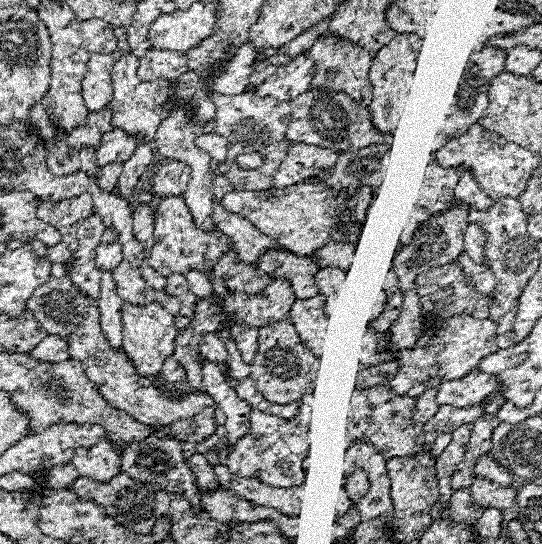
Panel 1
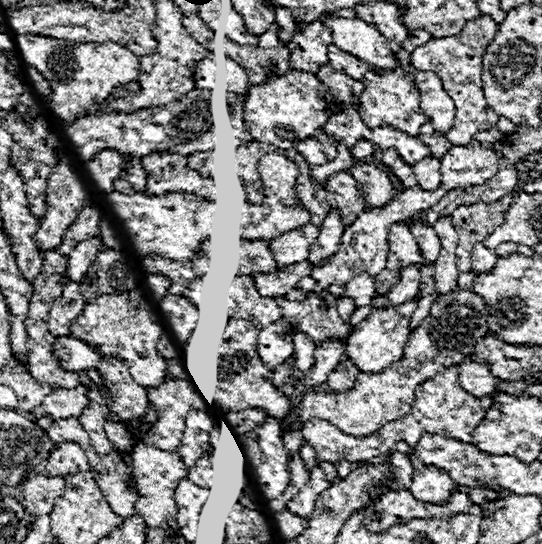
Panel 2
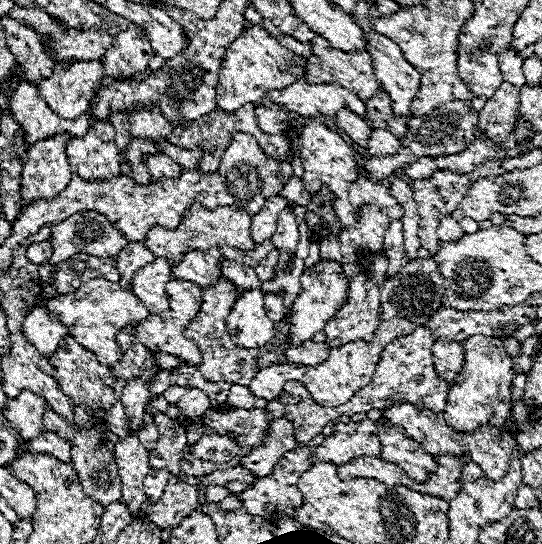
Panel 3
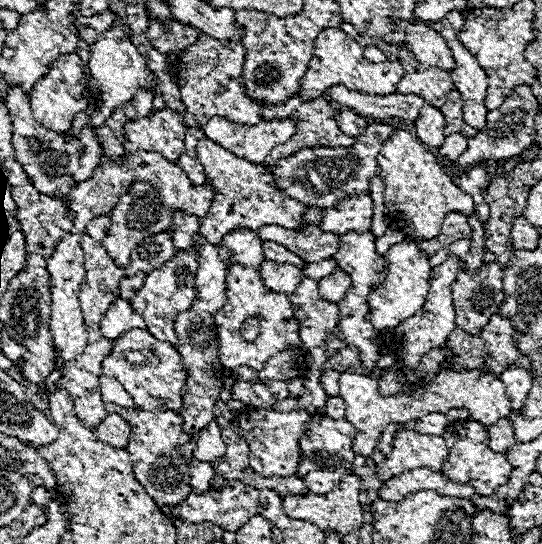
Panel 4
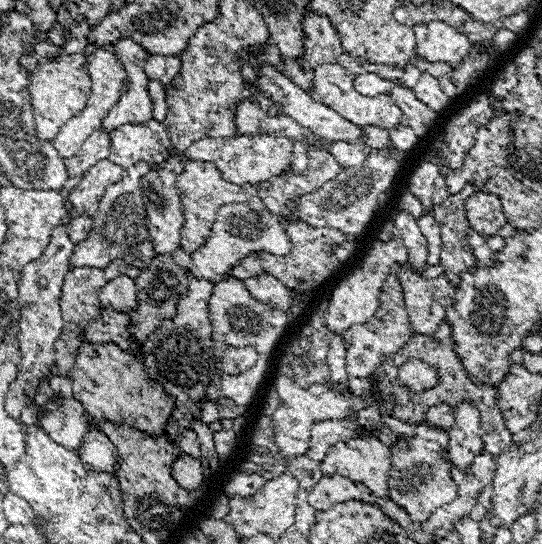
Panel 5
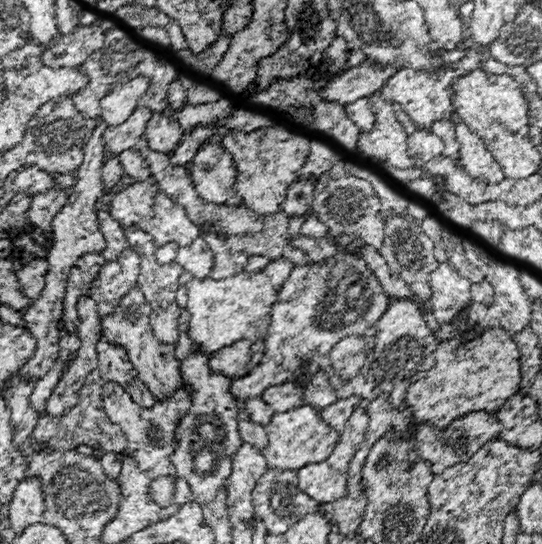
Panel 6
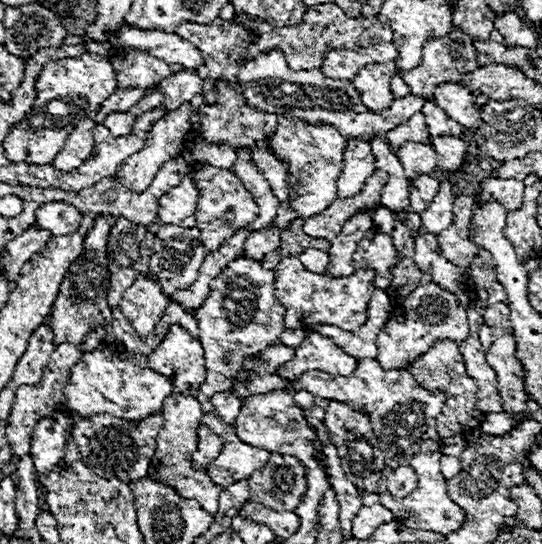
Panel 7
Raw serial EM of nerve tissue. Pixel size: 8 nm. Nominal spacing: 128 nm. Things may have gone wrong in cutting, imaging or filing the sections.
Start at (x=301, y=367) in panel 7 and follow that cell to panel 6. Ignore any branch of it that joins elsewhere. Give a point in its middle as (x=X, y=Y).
(x=231, y=362)

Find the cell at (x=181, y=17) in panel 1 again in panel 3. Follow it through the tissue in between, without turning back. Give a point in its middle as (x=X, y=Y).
(x=325, y=18)

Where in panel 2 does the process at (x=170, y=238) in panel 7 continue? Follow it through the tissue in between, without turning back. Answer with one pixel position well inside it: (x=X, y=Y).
(x=126, y=326)

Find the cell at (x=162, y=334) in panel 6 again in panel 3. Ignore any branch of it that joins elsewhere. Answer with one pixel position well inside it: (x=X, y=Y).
(x=322, y=291)

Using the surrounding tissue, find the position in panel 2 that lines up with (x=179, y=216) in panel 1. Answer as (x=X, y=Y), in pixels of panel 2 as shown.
(x=353, y=228)

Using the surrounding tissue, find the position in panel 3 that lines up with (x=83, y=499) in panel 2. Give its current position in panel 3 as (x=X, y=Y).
(x=66, y=496)

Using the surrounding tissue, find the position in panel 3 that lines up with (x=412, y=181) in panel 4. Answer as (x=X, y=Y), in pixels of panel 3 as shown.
(x=335, y=179)

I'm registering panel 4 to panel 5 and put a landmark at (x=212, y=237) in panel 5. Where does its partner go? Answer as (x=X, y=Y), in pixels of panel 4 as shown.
(x=225, y=214)

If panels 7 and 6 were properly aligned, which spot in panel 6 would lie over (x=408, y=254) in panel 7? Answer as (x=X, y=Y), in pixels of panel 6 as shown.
(x=153, y=261)

